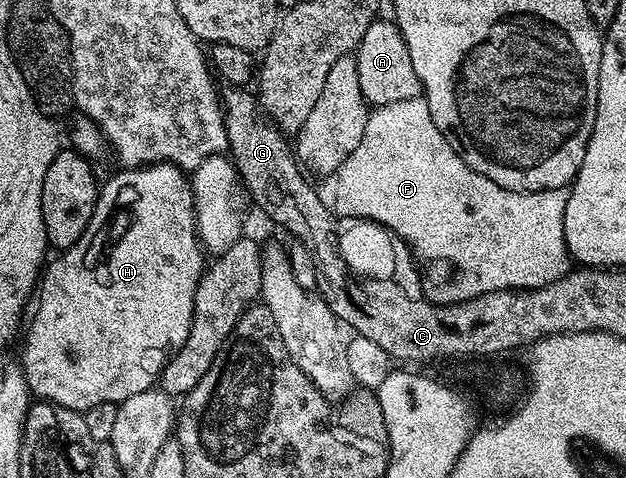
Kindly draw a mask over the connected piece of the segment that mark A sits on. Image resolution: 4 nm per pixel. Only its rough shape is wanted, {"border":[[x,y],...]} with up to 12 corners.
{"border":[[395,20],[372,21],[354,56],[369,106],[421,96]]}

